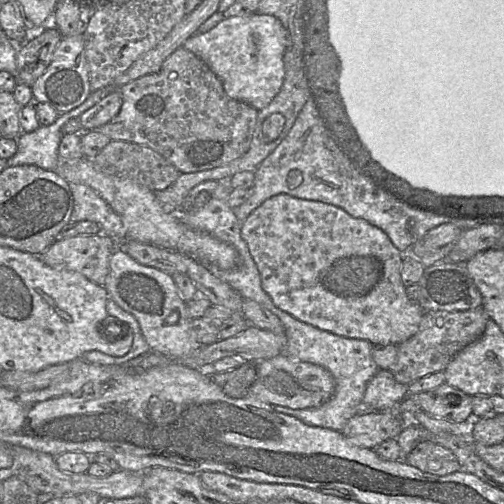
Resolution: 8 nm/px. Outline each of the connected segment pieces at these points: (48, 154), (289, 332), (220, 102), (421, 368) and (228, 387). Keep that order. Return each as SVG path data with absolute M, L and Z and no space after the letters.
M102 87L91 92L89 97L80 106L71 111L62 113L49 126L40 126L32 132L23 132L17 138L17 152L7 159L9 167L21 165L35 165L45 170L55 171L58 166L58 149L63 135L63 126L75 117L81 116L112 91L119 91L114 87Z
M279 308L277 317L285 328L287 338L285 353L297 361L316 364L327 369L335 379L335 390L326 403L316 408L272 407L276 412L295 417L307 425L342 432L348 421L363 410L366 387L379 370L372 358L373 345L366 340L346 338L320 330L297 320Z
M180 47L162 64L159 71L120 87L123 103L120 112L108 123L93 129L111 140L147 146L162 155L180 173L193 173L223 166L240 158L249 149L258 110L231 99L218 77L195 54Z
M482 307L458 312L425 311L417 333L398 345L398 357L391 373L399 383L410 385L427 375L444 371L455 355L483 335L489 319Z
M243 362L237 369L210 375L211 380L231 398L243 398L255 382L256 362Z

